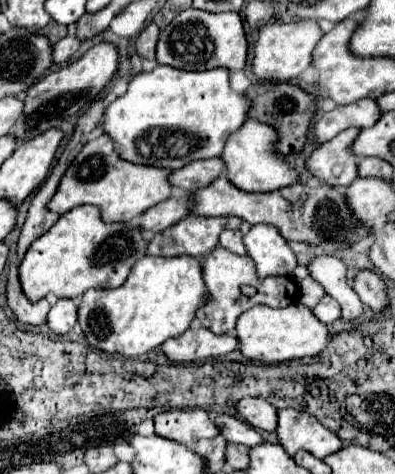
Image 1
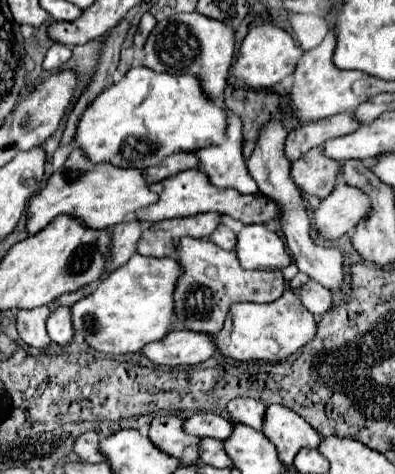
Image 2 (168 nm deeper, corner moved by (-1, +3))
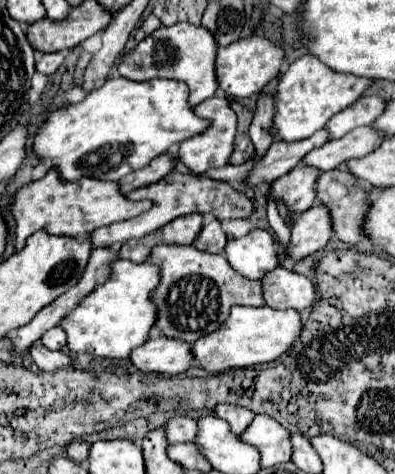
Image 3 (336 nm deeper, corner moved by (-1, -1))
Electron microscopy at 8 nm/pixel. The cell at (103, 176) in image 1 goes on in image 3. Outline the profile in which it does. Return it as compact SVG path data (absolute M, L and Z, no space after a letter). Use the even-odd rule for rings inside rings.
M48 170L44 178L30 182L28 186L22 186L10 200L10 214L16 222L14 236L16 236L16 250L24 248L24 242L28 236L32 236L38 230L44 230L48 234L64 234L72 238L82 238L90 232L94 232L100 226L108 226L120 220L128 220L132 216L138 216L146 210L150 210L150 202L132 202L122 196L118 184L104 182L104 180L92 180L84 178L78 182L64 182L54 170Z

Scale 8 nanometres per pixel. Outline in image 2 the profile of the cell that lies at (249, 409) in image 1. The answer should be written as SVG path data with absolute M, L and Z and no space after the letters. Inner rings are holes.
M234 398L234 400L228 402L226 408L228 408L228 412L230 412L234 422L240 422L240 424L246 424L250 428L262 430L266 406L260 400L254 400L254 398Z

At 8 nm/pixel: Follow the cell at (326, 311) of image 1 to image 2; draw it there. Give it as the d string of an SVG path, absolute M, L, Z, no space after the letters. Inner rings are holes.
M314 280L302 286L300 300L314 316L322 316L324 312L328 312L328 308L332 308L332 292Z

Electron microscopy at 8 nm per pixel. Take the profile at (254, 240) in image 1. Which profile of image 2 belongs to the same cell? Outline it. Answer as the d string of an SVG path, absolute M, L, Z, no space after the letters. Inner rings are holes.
M248 224L238 234L236 254L246 270L282 270L292 264L282 238L264 224Z

